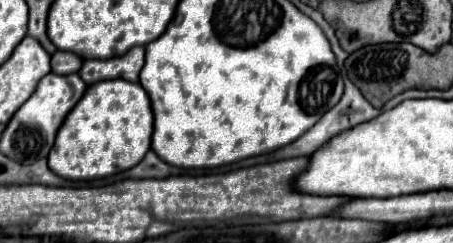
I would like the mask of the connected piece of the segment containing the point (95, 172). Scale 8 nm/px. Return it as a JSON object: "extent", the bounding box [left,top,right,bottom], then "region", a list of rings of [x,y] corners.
{"extent":[49,79,153,181],"region":[[[125,79],[99,81],[63,121],[49,153],[49,167],[63,179],[91,181],[117,175],[135,167],[151,147],[153,111],[147,93],[139,83]]]}

